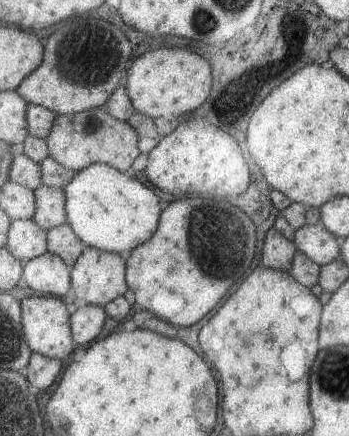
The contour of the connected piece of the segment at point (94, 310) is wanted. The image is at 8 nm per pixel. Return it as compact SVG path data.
M87 304L77 310L74 309L72 320L75 343L78 346L85 345L99 339L99 335L105 329L107 317L107 310L95 304Z

